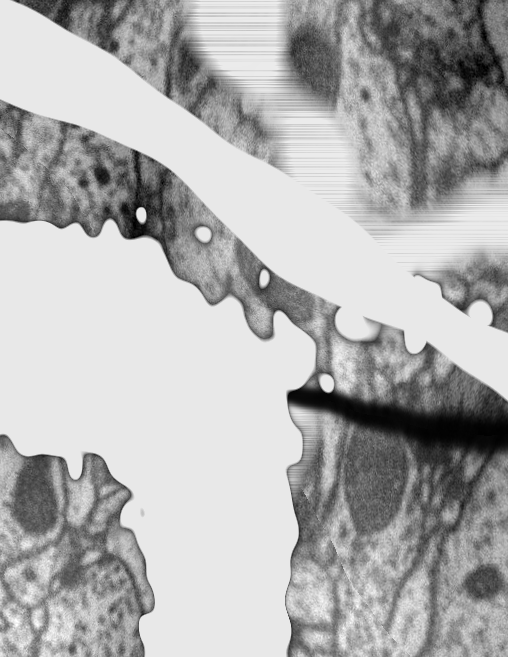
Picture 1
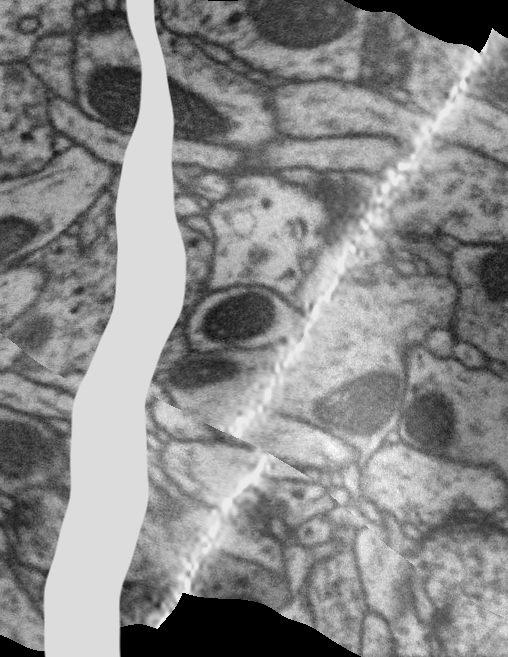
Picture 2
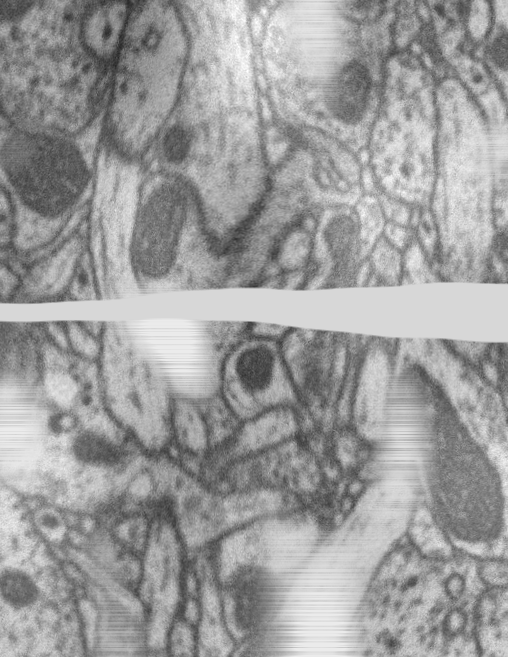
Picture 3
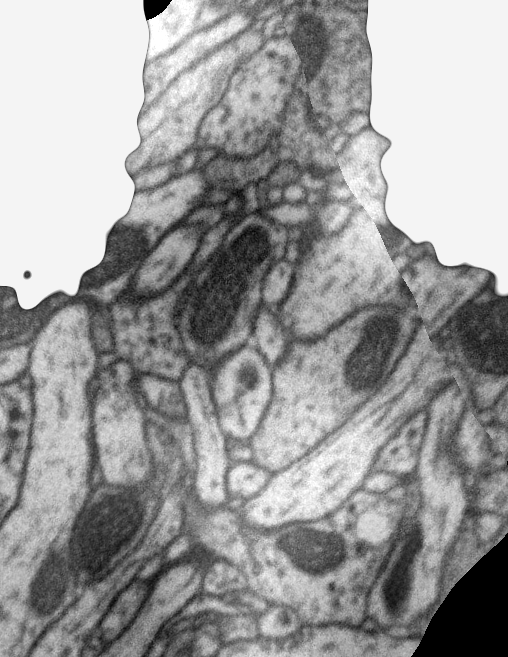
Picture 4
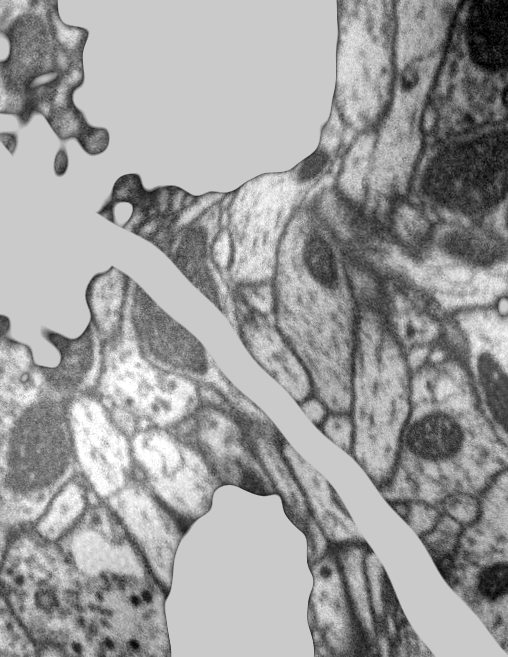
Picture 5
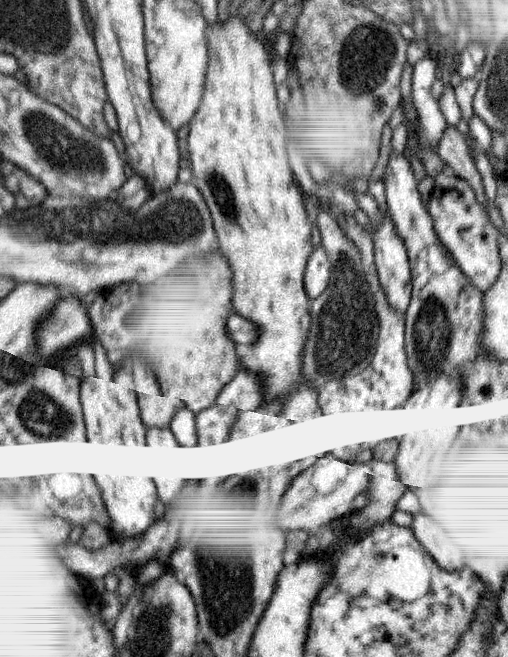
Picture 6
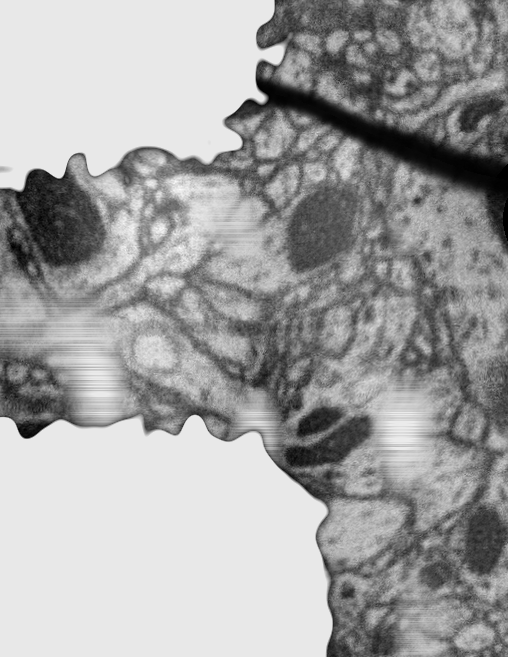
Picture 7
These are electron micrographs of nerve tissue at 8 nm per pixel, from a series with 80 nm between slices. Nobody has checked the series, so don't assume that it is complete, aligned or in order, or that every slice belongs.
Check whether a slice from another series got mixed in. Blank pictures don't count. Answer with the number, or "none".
7

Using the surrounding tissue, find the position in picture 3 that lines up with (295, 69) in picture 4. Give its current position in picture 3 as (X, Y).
(395, 86)

